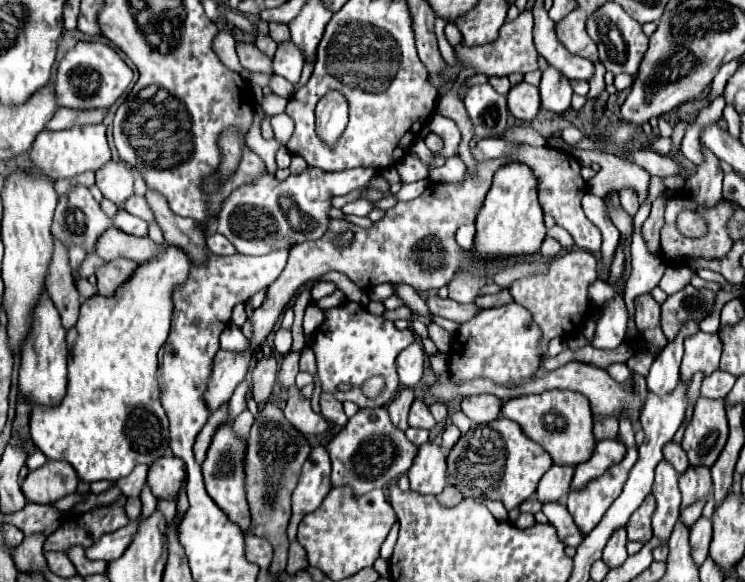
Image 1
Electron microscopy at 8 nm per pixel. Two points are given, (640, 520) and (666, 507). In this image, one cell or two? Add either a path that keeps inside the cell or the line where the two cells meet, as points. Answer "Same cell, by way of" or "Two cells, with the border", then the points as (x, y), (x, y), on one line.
Two cells, with the border (650, 494), (653, 494), (653, 497), (656, 501), (655, 512), (652, 516), (652, 530), (654, 536)

